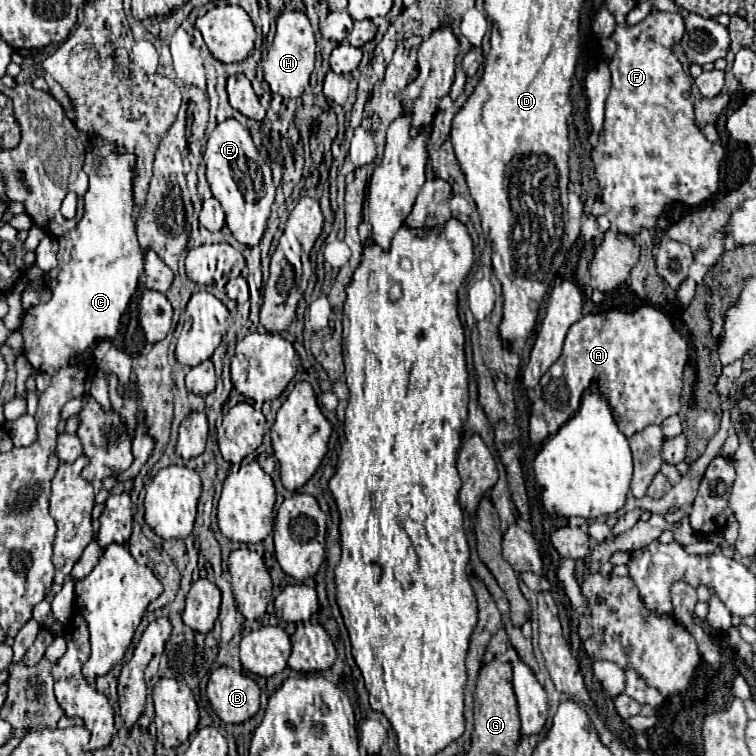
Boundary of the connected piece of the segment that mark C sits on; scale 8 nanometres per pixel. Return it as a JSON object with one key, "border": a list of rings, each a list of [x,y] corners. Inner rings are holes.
{"border":[[[98,135],[90,137],[84,161],[84,171],[88,173],[84,215],[68,235],[58,239],[58,267],[46,275],[52,299],[28,309],[20,327],[24,355],[40,373],[52,375],[98,339],[114,339],[120,329],[120,317],[136,293],[140,273],[144,273],[144,255],[140,253],[134,225],[134,165],[134,153],[120,153],[114,143],[106,143]]]}

